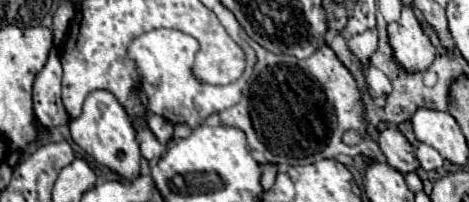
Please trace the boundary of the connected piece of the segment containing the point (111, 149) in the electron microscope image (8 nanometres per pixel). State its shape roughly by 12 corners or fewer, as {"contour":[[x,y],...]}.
{"contour":[[108,90],[86,96],[72,140],[132,182],[140,124]]}

